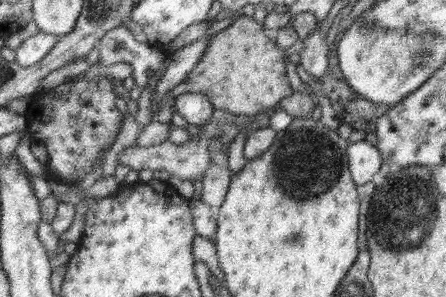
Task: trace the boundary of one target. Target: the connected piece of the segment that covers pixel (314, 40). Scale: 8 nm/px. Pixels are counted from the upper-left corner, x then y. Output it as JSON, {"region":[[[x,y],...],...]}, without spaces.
{"region":[[[318,20],[314,31],[303,40],[303,48],[300,51],[300,62],[298,65],[308,72],[312,78],[319,80],[327,73],[330,63],[328,62],[328,49],[324,34],[322,33],[321,21]]]}

